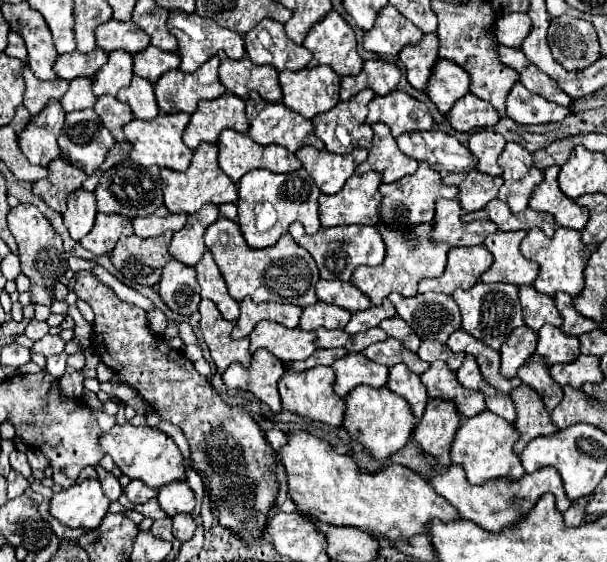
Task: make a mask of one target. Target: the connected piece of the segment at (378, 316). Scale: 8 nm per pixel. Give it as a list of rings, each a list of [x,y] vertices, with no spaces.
[[[384,299],[382,305],[372,305],[370,309],[366,311],[358,311],[358,313],[352,313],[352,319],[348,321],[348,325],[344,327],[346,333],[358,333],[358,331],[368,331],[372,327],[378,327],[380,321],[388,319],[388,317],[394,317],[396,315],[396,309],[394,305]]]

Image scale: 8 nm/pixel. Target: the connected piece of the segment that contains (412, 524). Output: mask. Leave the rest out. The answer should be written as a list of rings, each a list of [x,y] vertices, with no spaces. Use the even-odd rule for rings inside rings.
[[[304,431],[288,435],[288,445],[282,449],[280,459],[288,475],[288,497],[302,513],[310,513],[330,525],[358,527],[376,539],[398,541],[428,535],[428,525],[434,519],[442,523],[460,519],[456,509],[408,467],[388,465],[378,473],[360,473],[352,457],[334,453],[326,441]]]

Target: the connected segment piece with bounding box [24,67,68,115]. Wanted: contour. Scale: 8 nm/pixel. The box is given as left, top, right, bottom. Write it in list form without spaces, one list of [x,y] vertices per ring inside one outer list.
[[[24,67],[24,81],[26,81],[26,93],[24,93],[24,107],[28,107],[28,111],[32,115],[40,113],[40,109],[44,109],[44,105],[50,99],[60,99],[66,89],[68,89],[68,81],[66,79],[56,79],[56,81],[40,81],[34,77],[34,73]]]

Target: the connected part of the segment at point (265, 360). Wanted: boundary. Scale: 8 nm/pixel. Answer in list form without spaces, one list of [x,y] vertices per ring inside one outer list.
[[[258,349],[252,355],[250,367],[242,367],[238,363],[230,365],[222,375],[222,381],[228,389],[242,389],[254,393],[260,401],[264,401],[272,413],[280,413],[280,397],[278,397],[278,379],[284,375],[284,363],[274,357],[266,349]]]

